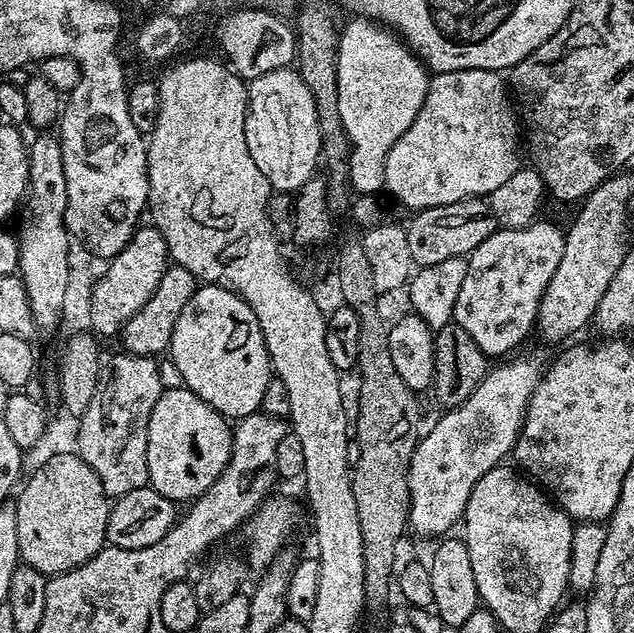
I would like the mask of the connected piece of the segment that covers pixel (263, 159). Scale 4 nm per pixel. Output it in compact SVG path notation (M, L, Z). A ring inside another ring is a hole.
M295 68L266 72L266 76L251 79L248 104L246 148L258 164L258 172L266 176L273 191L299 192L317 173L316 162L318 166L321 161L318 112L310 88Z

